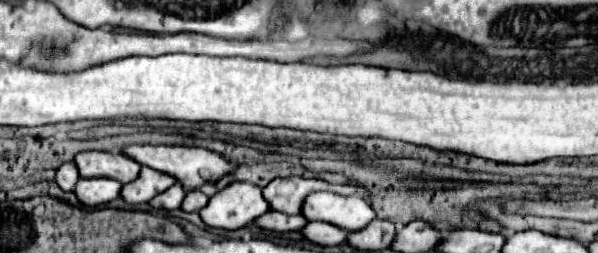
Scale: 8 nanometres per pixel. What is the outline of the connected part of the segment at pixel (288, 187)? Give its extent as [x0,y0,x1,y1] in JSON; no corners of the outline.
[262,177,370,213]

